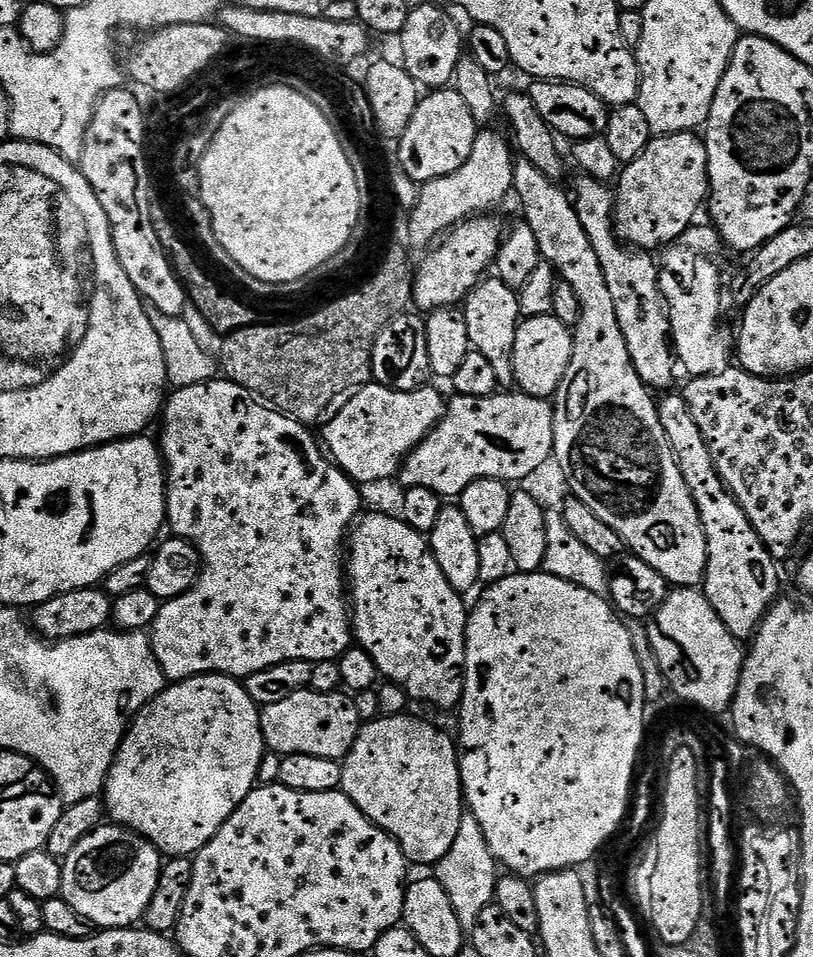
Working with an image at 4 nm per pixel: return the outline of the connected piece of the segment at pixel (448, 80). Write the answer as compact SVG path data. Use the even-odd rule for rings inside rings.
M420 4L411 9L408 14L406 26L398 34L400 40L400 52L404 55L402 59L403 68L408 71L410 78L416 80L417 85L424 90L443 90L456 79L456 71L461 57L466 52L466 36L460 33L460 24L444 8L436 4Z

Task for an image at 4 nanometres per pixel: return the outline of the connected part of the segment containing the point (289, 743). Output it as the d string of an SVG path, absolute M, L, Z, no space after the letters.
M305 690L290 694L283 702L263 705L260 725L265 745L281 757L314 754L318 758L343 761L354 746L362 727L360 705L351 695L339 692Z

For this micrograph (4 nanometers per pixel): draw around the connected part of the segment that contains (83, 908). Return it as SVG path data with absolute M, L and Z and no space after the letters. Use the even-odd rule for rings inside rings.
M115 822L105 823L95 828L86 838L82 838L82 842L74 846L70 855L63 857L62 863L64 866L63 899L68 900L70 906L78 910L78 914L86 914L86 918L90 918L90 922L94 922L100 930L131 928L139 925L154 898L154 892L158 890L160 874L165 865L160 849L144 836L131 832L129 828Z

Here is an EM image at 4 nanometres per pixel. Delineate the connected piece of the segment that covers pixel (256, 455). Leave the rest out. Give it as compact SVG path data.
M213 378L205 384L175 389L167 397L162 409L163 420L162 454L166 463L168 498L166 524L169 529L172 527L176 531L173 533L179 539L189 540L202 555L199 582L190 590L186 590L186 594L163 601L158 618L154 618L150 629L152 649L165 677L172 682L189 680L192 676L213 674L247 678L250 674L258 674L258 670L266 670L270 666L278 666L291 660L339 661L354 644L354 620L350 615L350 600L346 595L346 533L357 523L361 515L361 489L356 481L349 478L325 455L317 437L315 440L308 433L311 431L299 420L293 420L283 412L277 412L275 408L269 408L267 404L257 400L250 390L227 378Z

